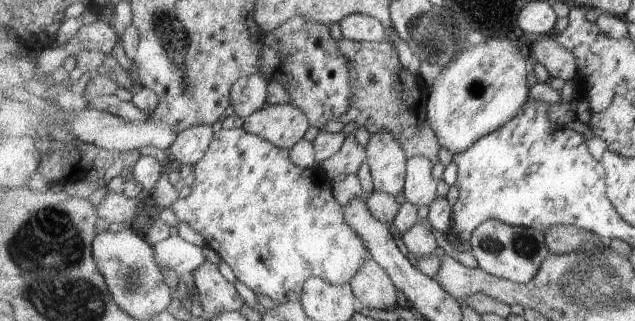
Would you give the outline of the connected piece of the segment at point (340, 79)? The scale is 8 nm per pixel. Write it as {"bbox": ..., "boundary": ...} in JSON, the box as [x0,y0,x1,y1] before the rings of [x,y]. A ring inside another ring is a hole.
{"bbox":[261,16,354,129],"boundary":[[[303,16],[293,17],[277,30],[266,35],[263,42],[261,73],[268,81],[277,80],[283,84],[287,92],[291,94],[293,106],[306,112],[312,126],[321,129],[327,122],[339,121],[339,118],[350,109],[354,89],[354,86],[351,86],[350,61],[338,47],[338,41],[331,34],[330,26],[311,22]]]}

